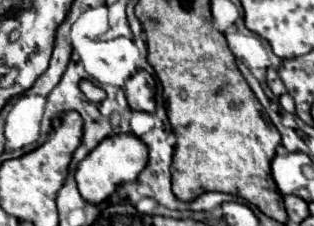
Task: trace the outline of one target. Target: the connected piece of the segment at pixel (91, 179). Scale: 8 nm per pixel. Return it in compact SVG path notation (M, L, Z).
M118 133L118 135L106 137L78 165L76 169L78 189L86 201L102 203L106 197L110 197L110 193L114 193L114 189L120 183L136 181L140 171L146 167L146 161L148 161L148 147L134 133Z

